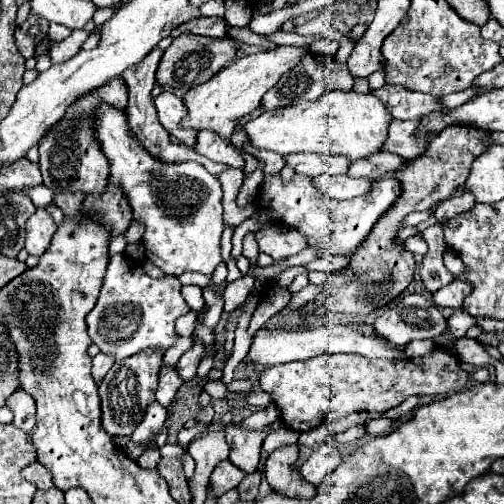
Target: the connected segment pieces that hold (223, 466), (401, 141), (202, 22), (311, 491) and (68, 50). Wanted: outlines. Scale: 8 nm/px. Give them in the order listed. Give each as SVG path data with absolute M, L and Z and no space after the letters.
M228 459L220 461L220 465L210 475L210 483L212 483L214 493L220 497L228 489L234 489L236 485L240 485L240 481L244 479L244 475L246 473L240 467L236 467L232 461L228 461Z
M392 119L386 141L382 145L382 151L396 153L402 159L414 159L416 155L420 155L420 151L424 151L426 143L416 143L416 139L414 139L416 127L418 127L418 121Z
M194 17L192 21L182 23L182 27L172 29L170 37L174 39L176 35L184 33L184 31L192 31L192 33L200 33L200 35L208 35L208 37L224 37L226 29L224 29L224 17Z
M284 445L272 451L264 463L264 475L272 489L298 499L312 499L316 495L316 487L298 477L296 471L298 445Z
M76 29L66 39L52 43L49 53L52 64L62 63L76 55L89 35L84 29Z

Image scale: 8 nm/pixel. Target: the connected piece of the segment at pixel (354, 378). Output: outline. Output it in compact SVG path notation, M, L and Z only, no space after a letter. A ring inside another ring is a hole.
M438 345L430 355L400 361L368 359L354 353L326 353L308 361L274 365L260 375L260 387L274 395L284 425L300 433L354 411L388 411L410 395L452 395L462 391L466 383L468 373L462 371L458 357Z

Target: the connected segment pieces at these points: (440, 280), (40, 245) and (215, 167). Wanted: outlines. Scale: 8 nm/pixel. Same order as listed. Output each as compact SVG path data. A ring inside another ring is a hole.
M440 223L428 227L428 229L422 233L422 237L424 237L424 241L428 243L428 253L426 253L424 261L422 261L420 275L422 275L422 281L424 281L426 289L428 289L430 293L434 293L434 291L438 291L440 287L448 285L448 283L454 279L454 275L446 269L446 265L444 265L444 261L442 261L442 253L444 253L444 249L446 249L446 243L444 243L444 239L442 239L442 235L440 235Z
M36 209L36 213L26 221L26 241L24 247L30 255L42 255L56 231L56 223L46 209Z
M156 49L156 51L152 51L152 55L148 55L148 59L142 59L140 65L130 67L130 69L124 71L124 75L122 75L122 79L124 79L126 85L128 85L128 107L126 107L126 111L128 111L128 123L130 123L132 131L136 133L136 137L140 139L140 143L144 143L144 147L146 147L148 151L152 151L152 155L156 155L158 159L168 159L168 161L196 161L204 165L210 174L218 177L223 171L229 168L227 165L213 162L203 155L198 155L198 153L192 151L190 147L170 145L168 131L164 131L164 127L162 127L160 121L158 121L158 113L156 113L156 109L154 109L154 101L152 101L150 91L152 91L152 87L154 87L154 83L156 83L154 73L156 73L156 67L158 67L160 57L162 57L162 49Z

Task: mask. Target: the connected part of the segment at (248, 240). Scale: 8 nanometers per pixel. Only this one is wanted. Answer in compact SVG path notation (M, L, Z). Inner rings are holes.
M246 233L244 237L244 255L250 259L252 265L256 265L256 257L258 257L258 243L254 233Z

